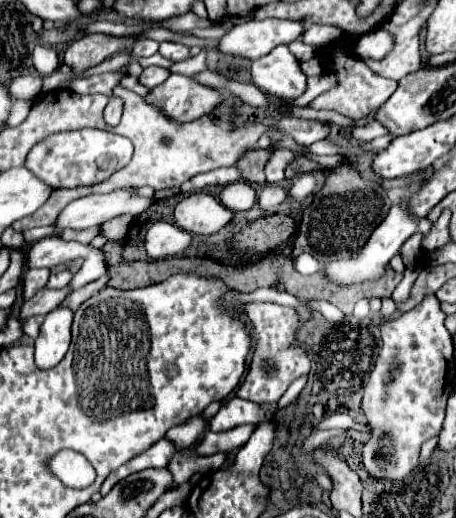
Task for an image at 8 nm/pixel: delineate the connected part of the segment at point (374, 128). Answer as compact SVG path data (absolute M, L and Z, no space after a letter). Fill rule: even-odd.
M370 122L370 124L364 124L364 126L358 126L354 132L352 132L352 138L360 140L360 142L370 142L374 138L384 136L388 134L388 130L380 124L380 122Z

